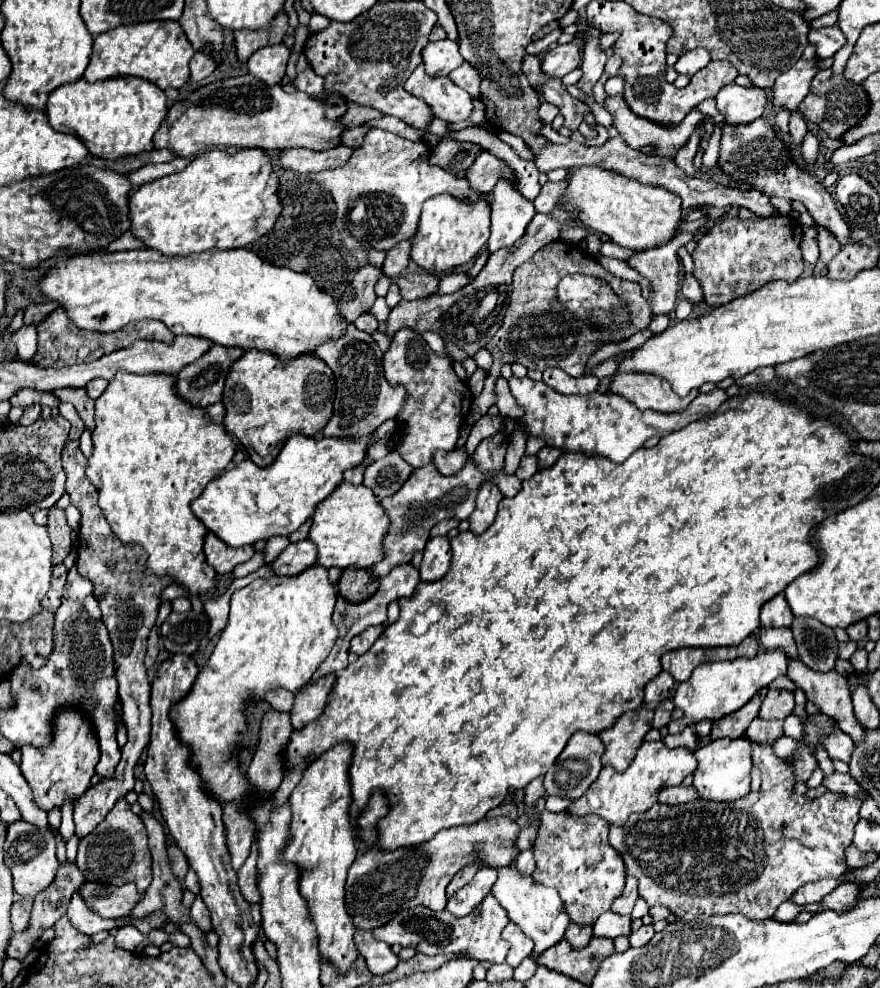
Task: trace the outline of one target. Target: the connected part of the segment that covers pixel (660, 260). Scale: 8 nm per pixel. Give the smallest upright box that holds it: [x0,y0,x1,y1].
[626,233,692,316]

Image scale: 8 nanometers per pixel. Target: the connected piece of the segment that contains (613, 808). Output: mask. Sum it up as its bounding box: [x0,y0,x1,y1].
[568,742,696,824]

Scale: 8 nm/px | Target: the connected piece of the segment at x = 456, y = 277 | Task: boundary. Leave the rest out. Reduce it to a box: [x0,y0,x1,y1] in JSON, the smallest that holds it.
[439,273,474,295]

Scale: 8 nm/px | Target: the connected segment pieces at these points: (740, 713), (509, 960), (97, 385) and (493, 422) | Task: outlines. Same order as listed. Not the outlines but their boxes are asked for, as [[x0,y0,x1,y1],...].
[[710,688,768,740],[502,922,534,966],[86,378,108,398],[466,414,502,454]]

